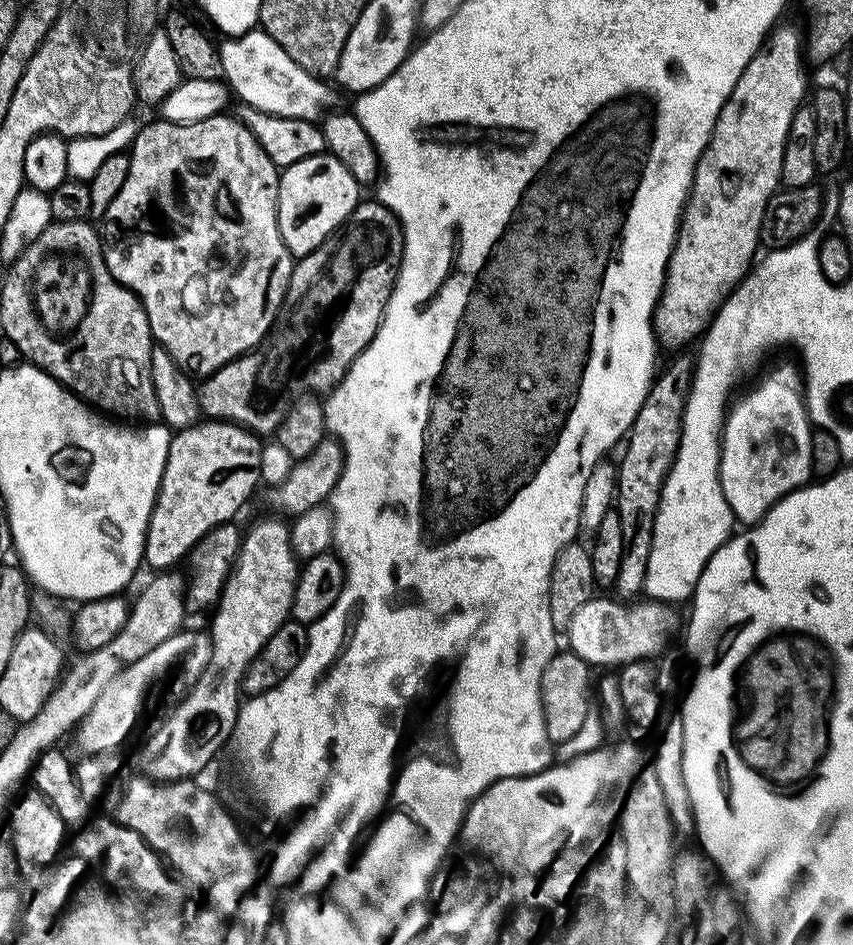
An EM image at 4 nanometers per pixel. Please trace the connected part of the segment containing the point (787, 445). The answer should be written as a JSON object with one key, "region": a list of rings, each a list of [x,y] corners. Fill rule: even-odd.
{"region":[[[776,372],[727,413],[720,438],[720,485],[741,525],[756,524],[783,496],[809,483],[814,428],[801,392],[797,373]]]}

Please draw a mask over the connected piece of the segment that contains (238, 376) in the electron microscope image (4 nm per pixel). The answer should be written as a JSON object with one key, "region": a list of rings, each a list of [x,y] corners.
{"region":[[[375,199],[367,200],[357,204],[339,228],[330,233],[313,252],[293,263],[284,300],[263,340],[251,352],[237,356],[199,381],[195,394],[205,417],[216,422],[239,424],[261,438],[271,437],[284,420],[294,393],[327,393],[348,372],[354,358],[366,350],[380,329],[388,299],[396,285],[396,276],[400,272],[400,259],[404,257],[404,230],[400,227],[400,219],[385,204]]]}

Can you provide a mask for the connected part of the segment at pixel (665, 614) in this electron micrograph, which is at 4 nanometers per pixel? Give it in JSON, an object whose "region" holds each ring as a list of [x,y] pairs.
{"region":[[[593,596],[574,610],[566,629],[569,649],[596,668],[616,668],[651,659],[650,656],[657,657],[662,652],[662,644],[667,642],[668,635],[678,626],[678,614],[673,609],[675,607],[665,601],[613,601]]]}

